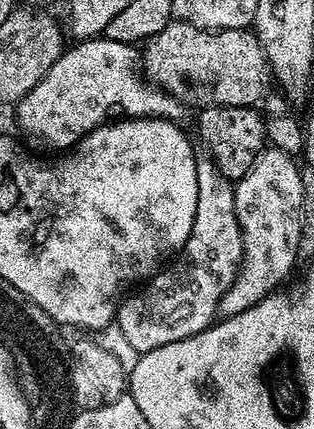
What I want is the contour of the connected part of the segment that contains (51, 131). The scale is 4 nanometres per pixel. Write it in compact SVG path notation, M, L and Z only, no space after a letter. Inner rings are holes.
M95 37L93 39L83 39L73 44L75 47L67 46L63 50L62 55L52 65L52 69L48 69L48 73L44 73L44 77L40 77L40 81L36 81L36 85L25 97L19 99L16 104L16 110L18 110L18 127L27 135L30 139L35 139L42 147L51 147L51 152L62 153L67 149L74 146L75 143L81 141L81 139L88 134L92 129L101 127L103 123L107 121L117 121L123 117L128 119L172 119L175 121L181 120L182 111L184 111L184 104L182 104L178 98L174 95L170 95L161 87L154 86L149 82L140 70L140 55L137 50L129 43L121 43L120 41L112 41L105 37Z

